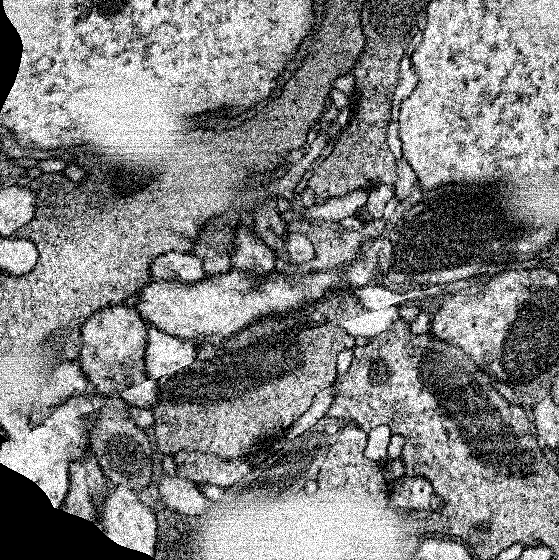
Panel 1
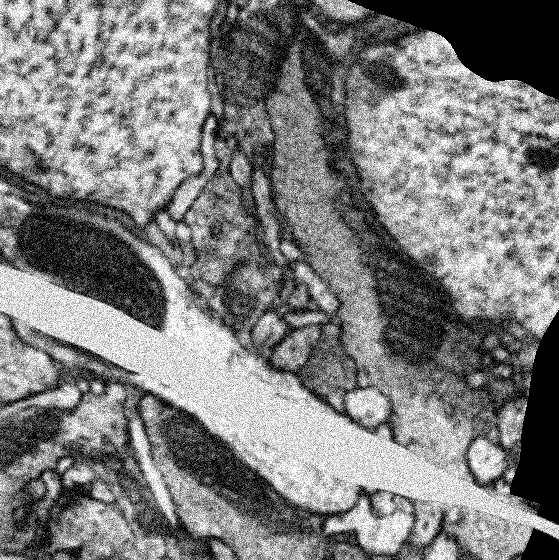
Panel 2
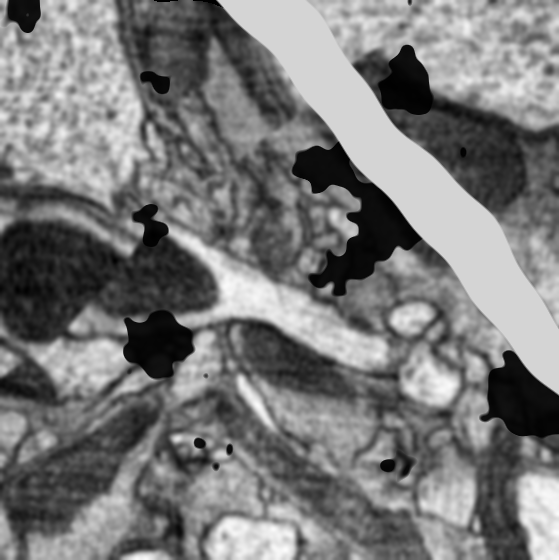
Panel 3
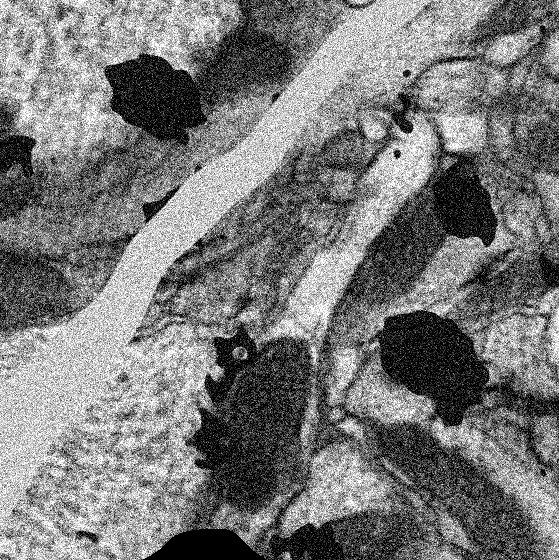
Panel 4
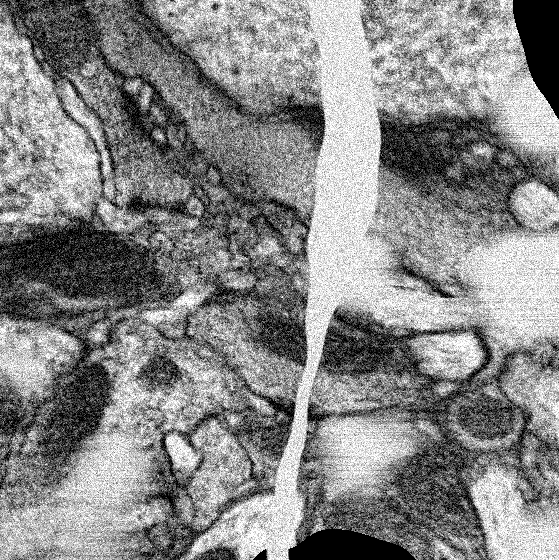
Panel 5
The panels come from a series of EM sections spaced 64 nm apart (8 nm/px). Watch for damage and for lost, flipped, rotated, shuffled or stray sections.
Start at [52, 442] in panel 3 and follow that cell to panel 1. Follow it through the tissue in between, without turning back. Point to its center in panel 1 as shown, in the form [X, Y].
[550, 423]

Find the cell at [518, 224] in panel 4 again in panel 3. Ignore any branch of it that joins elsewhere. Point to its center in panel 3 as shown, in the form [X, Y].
[382, 454]

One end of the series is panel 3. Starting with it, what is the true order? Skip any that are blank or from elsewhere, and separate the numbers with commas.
3, 2, 4, 1, 5

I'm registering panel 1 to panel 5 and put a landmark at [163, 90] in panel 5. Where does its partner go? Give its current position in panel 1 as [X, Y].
[319, 96]

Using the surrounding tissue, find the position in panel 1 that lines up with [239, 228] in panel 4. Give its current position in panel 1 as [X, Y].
[297, 150]

